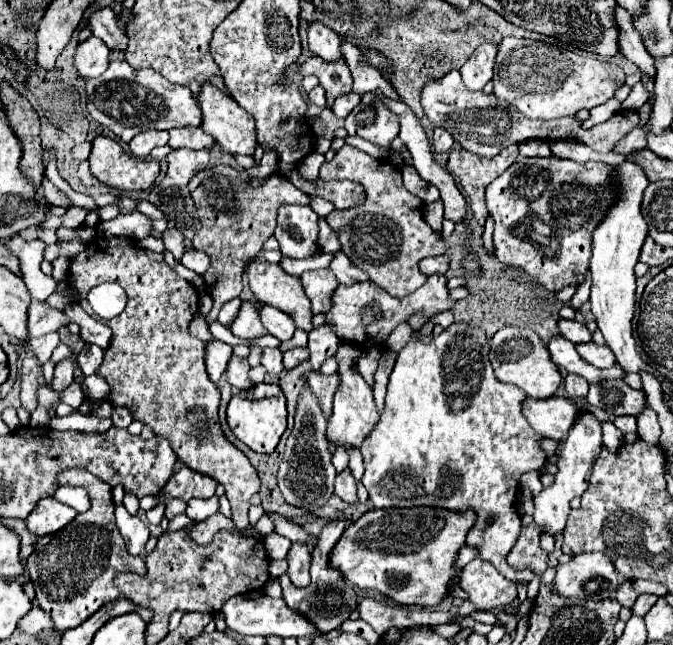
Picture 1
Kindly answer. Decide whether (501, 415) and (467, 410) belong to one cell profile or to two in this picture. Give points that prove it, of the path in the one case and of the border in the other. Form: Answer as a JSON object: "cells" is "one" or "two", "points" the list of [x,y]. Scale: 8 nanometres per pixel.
{"cells":"one","points":[[487,408]]}

